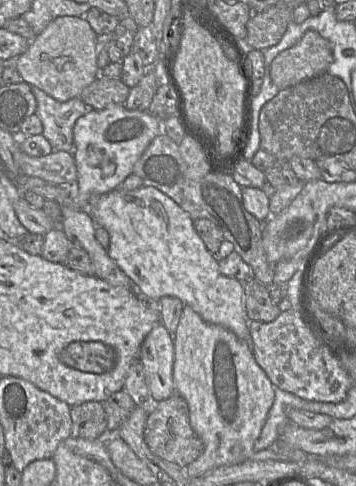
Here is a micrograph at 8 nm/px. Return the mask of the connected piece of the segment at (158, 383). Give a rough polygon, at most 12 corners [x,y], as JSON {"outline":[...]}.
{"outline":[[162,322],[139,352],[152,403],[175,393],[174,341]]}

